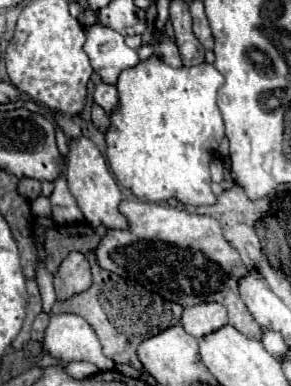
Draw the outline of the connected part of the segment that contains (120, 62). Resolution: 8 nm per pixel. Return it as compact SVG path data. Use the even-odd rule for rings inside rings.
M97 22L85 26L85 36L85 54L103 82L117 84L121 70L137 66L137 52L125 44L125 38L119 32Z

